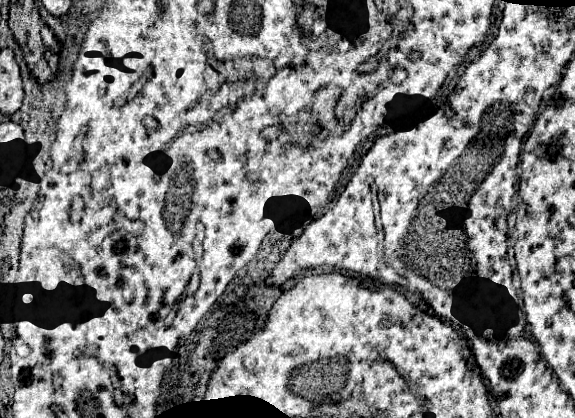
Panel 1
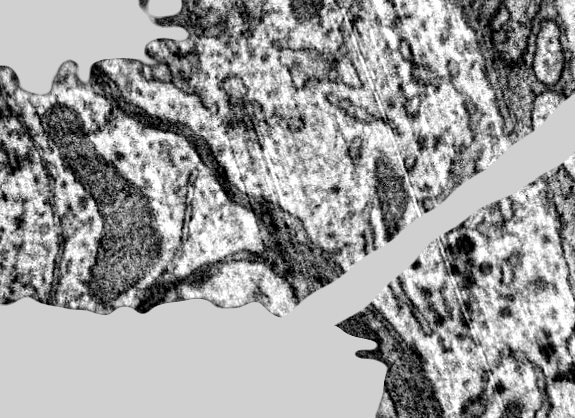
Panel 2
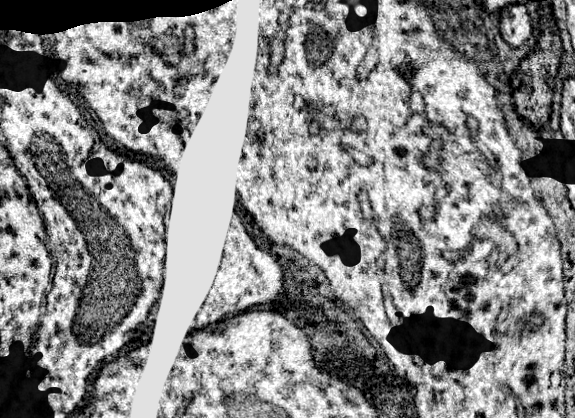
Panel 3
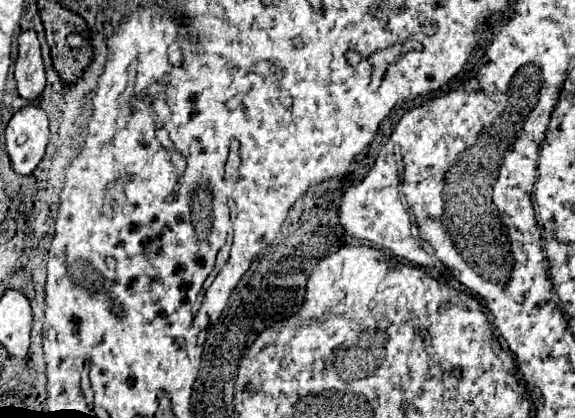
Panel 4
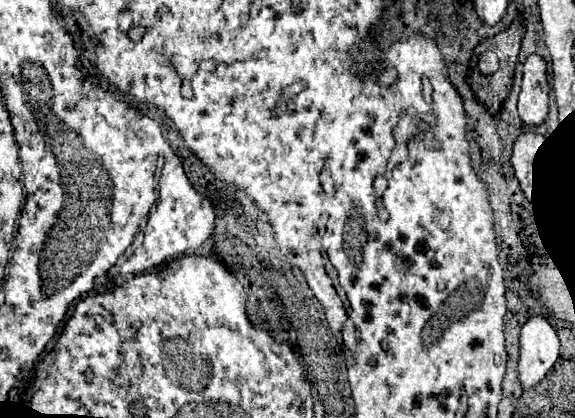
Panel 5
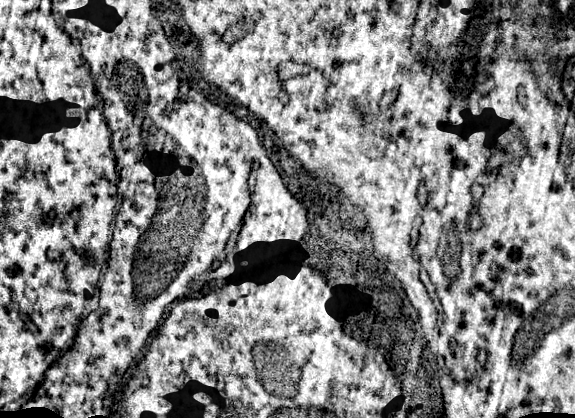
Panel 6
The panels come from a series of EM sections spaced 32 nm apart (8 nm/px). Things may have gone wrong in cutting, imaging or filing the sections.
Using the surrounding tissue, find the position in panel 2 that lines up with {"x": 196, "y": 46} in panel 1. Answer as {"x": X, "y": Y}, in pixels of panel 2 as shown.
{"x": 355, "y": 28}

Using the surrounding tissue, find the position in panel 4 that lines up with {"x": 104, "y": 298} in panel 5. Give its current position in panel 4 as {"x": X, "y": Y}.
{"x": 448, "y": 292}

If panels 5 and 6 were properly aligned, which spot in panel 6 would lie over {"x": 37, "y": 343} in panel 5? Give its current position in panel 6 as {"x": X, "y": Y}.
{"x": 131, "y": 347}

